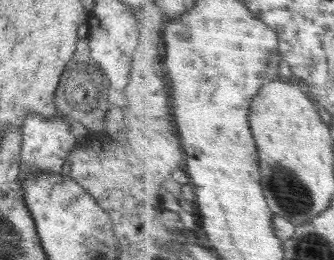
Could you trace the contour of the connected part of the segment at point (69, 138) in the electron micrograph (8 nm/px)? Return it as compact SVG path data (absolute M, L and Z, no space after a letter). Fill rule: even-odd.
M28 114L21 125L21 164L22 168L17 177L17 187L22 195L24 193L23 184L24 180L34 172L52 172L60 174L62 165L68 159L69 153L75 148L77 144L76 138L70 134L69 124L63 120L62 115L54 116L46 119L38 114Z

